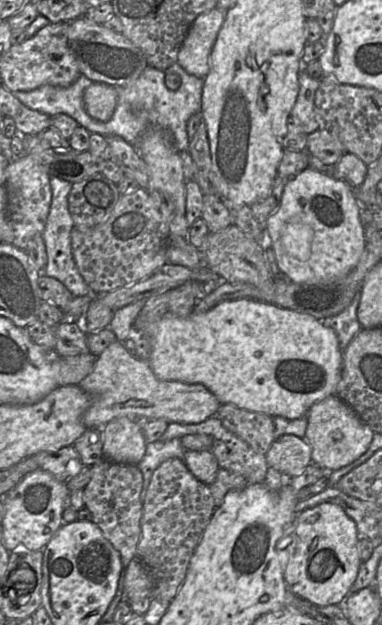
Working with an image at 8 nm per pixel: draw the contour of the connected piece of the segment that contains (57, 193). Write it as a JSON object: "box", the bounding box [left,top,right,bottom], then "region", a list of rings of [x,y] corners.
{"box":[41,176,93,297],"region":[[[51,176],[50,185],[52,198],[46,225],[42,233],[47,253],[47,264],[41,273],[59,280],[74,297],[86,296],[93,292],[79,273],[71,247],[71,233],[74,224],[69,212],[68,196],[72,188],[72,183],[55,176]]]}

